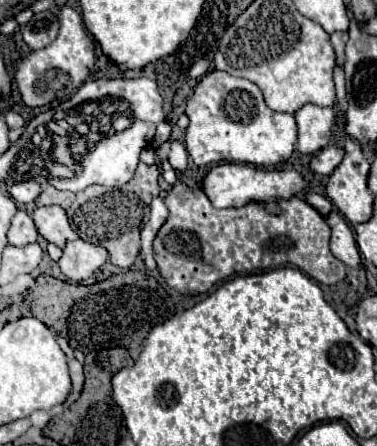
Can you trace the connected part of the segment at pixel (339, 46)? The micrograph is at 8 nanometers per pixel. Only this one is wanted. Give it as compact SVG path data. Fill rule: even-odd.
M336 32L330 35L331 43L336 54L336 64L344 67L345 46L349 39L348 32Z

